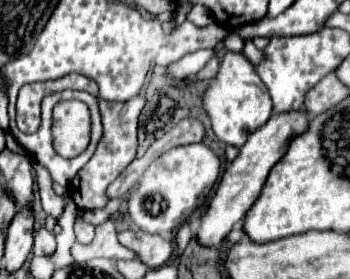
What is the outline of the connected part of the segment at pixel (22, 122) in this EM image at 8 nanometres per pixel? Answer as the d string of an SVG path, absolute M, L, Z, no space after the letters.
M66 74L58 80L32 82L20 88L16 102L16 122L18 128L26 134L32 134L40 126L40 102L44 96L62 92L62 90L78 90L78 74Z

